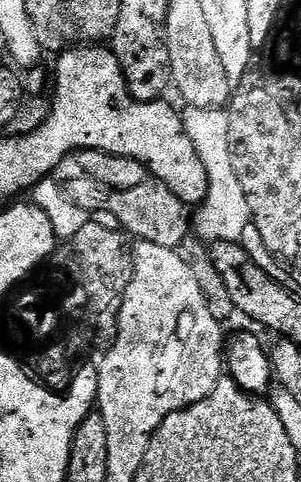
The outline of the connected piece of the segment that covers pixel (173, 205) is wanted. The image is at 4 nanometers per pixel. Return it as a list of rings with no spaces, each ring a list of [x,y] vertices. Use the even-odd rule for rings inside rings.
[[[78,178],[66,180],[65,189],[67,198],[78,208],[87,210],[89,215],[112,214],[116,218],[114,221],[132,239],[178,248],[189,236],[188,207],[184,206],[181,200],[177,200],[177,196],[173,196],[173,192],[169,192],[169,188],[165,188],[165,184],[160,182],[149,180],[145,184],[137,184],[137,188],[110,190],[105,188],[105,184]]]

